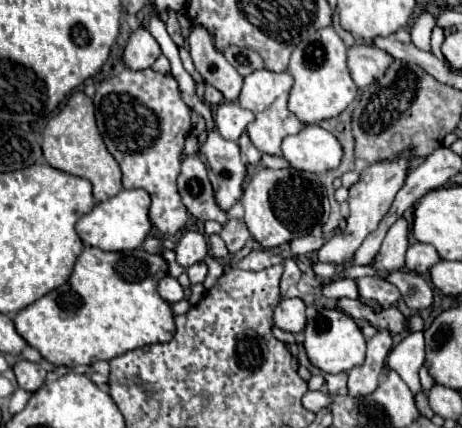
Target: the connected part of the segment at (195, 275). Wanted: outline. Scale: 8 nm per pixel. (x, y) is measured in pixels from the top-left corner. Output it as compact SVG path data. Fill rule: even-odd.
M202 261L202 263L196 263L196 265L192 265L192 267L188 267L188 277L190 277L192 285L194 285L194 283L202 283L204 277L206 277L206 273L208 273L208 267L206 267L204 261Z

